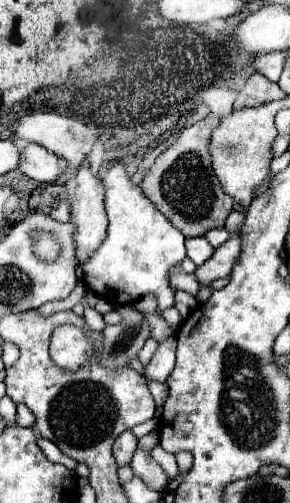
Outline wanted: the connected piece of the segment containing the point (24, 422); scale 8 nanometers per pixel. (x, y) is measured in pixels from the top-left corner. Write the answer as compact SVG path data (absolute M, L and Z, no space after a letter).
M17 404L17 424L19 426L33 426L35 416L31 414L31 410L23 404Z

